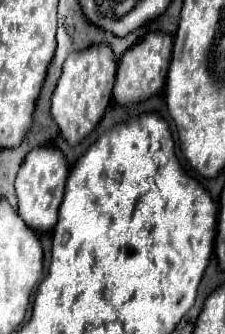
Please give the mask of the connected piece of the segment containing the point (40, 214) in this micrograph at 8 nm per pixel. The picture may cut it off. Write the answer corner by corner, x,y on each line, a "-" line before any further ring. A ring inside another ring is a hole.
40,146
28,152
20,172
16,176
16,196
18,196
18,214
22,220
36,232
50,232
58,218
58,204
62,204
62,192
68,176
68,162
60,148
-
58,188
58,194
54,194

